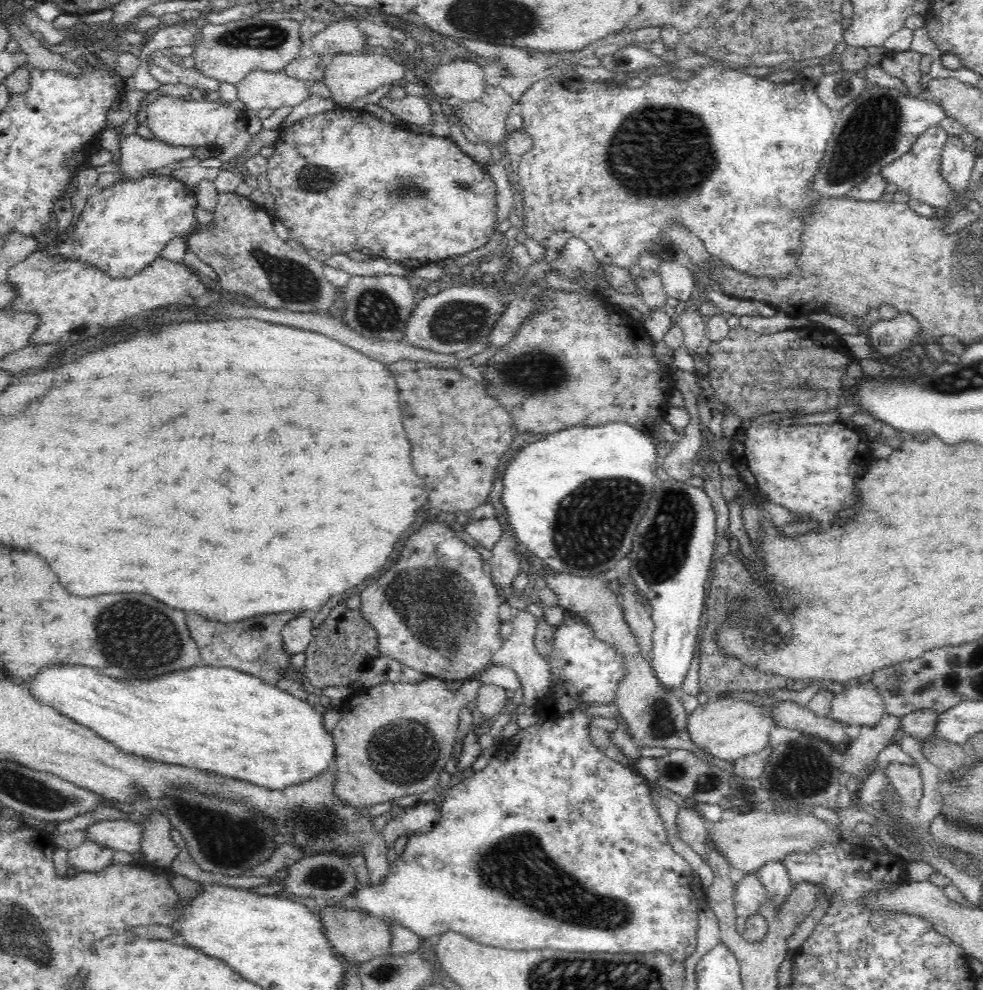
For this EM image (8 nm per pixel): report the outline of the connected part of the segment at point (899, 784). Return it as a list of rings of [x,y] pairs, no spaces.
[[[910,760],[890,764],[888,777],[895,792],[902,796],[904,804],[917,810],[923,797],[923,781],[919,766]]]

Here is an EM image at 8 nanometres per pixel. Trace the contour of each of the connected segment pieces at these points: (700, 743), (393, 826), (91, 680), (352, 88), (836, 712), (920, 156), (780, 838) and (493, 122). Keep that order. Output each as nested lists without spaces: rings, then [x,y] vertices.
[[[715,698],[705,704],[699,704],[696,710],[688,715],[687,731],[694,745],[717,763],[729,766],[741,757],[757,754],[769,746],[770,732],[777,727],[772,717],[772,705],[759,705],[753,701],[742,701],[728,698]]]
[[[434,800],[428,803],[416,802],[414,806],[405,808],[396,818],[388,821],[382,830],[387,848],[392,849],[400,836],[410,837],[430,832],[438,824],[439,818],[439,806]]]
[[[48,664],[46,668],[38,671],[30,682],[16,681],[42,704],[51,706],[60,714],[70,718],[70,720],[92,729],[117,748],[125,750],[126,753],[170,765],[197,768],[197,770],[216,773],[225,778],[246,780],[246,783],[252,782],[252,784],[258,784],[258,787],[262,788],[284,790],[290,784],[312,780],[314,776],[324,774],[336,760],[336,743],[334,743],[333,733],[326,732],[324,728],[324,714],[312,708],[312,705],[307,700],[302,701],[298,697],[282,691],[277,686],[266,684],[266,682],[260,680],[257,676],[252,676],[245,672],[234,670],[233,668],[216,668],[202,664],[181,671],[170,672],[166,676],[154,678],[154,680],[114,680],[114,678],[104,676],[104,674],[96,672],[94,668],[88,668],[88,666],[82,666],[82,664],[66,664],[66,666],[64,664]]]
[[[367,52],[360,54],[338,53],[333,57],[329,57],[327,62],[325,76],[322,81],[330,89],[333,99],[342,107],[352,104],[354,100],[368,96],[372,92],[376,92],[378,88],[392,84],[396,80],[405,77],[405,70],[402,64],[398,64],[390,57],[379,54],[368,54]]]
[[[853,683],[848,690],[836,693],[830,716],[846,726],[874,726],[885,713],[884,699],[874,683]]]
[[[940,126],[928,128],[926,132],[922,132],[918,136],[916,142],[912,144],[912,148],[904,156],[886,164],[880,175],[888,183],[896,184],[898,189],[908,193],[912,199],[925,202],[935,208],[948,208],[956,200],[956,195],[952,194],[950,185],[946,183],[946,179],[941,173],[941,154],[948,137],[948,132]]]
[[[758,809],[736,814],[732,820],[716,822],[713,831],[708,834],[707,845],[714,843],[714,847],[722,851],[730,866],[738,868],[744,874],[756,874],[767,862],[782,861],[786,856],[798,852],[812,852],[816,848],[822,848],[822,844],[839,842],[840,838],[838,827],[816,818],[813,812],[774,813]]]
[[[487,84],[478,100],[458,106],[461,124],[466,124],[481,142],[503,147],[508,136],[506,119],[510,116],[514,97],[499,84]]]

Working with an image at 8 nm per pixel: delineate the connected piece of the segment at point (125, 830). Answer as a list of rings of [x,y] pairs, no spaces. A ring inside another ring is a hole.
[[[102,820],[86,828],[86,839],[100,843],[114,851],[124,850],[124,852],[140,853],[142,844],[141,824],[126,820]]]

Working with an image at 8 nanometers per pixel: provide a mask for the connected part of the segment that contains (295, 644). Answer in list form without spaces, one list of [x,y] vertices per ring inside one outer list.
[[[309,612],[299,613],[291,618],[282,630],[284,649],[290,655],[305,652],[312,642],[313,615]]]

